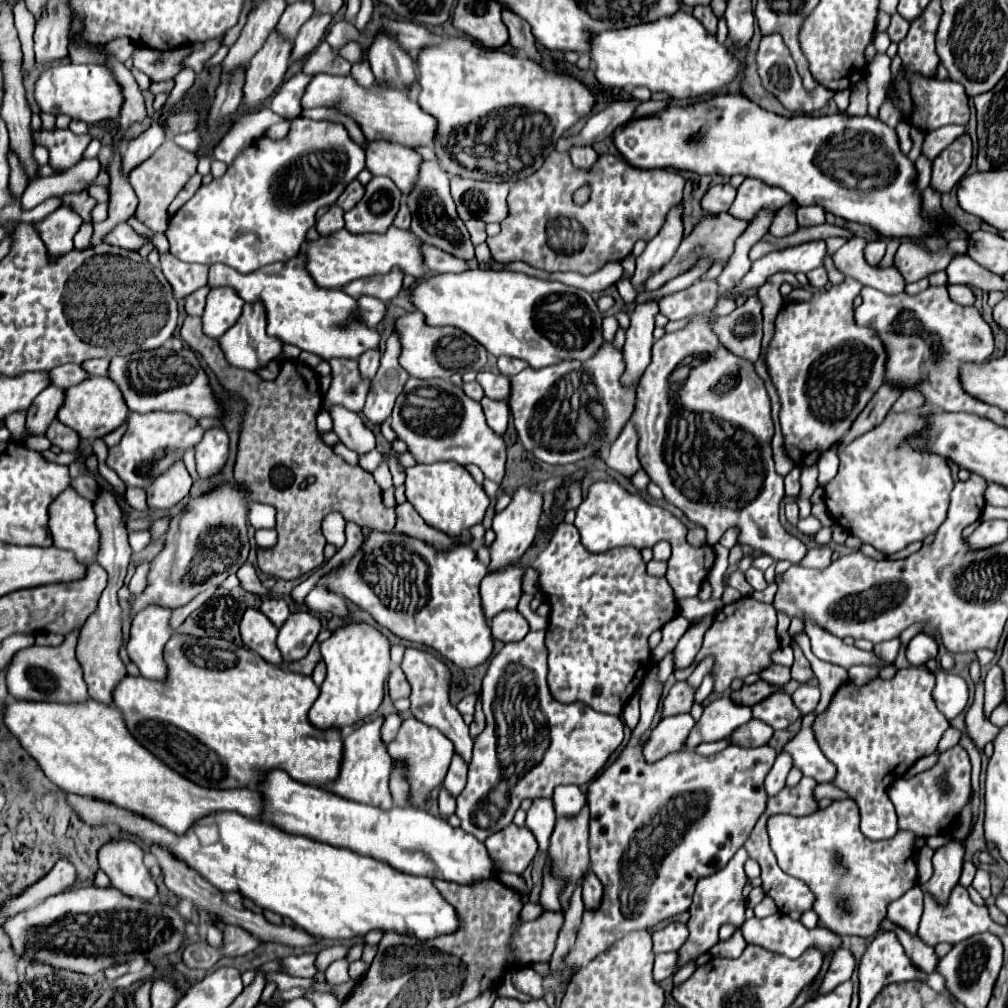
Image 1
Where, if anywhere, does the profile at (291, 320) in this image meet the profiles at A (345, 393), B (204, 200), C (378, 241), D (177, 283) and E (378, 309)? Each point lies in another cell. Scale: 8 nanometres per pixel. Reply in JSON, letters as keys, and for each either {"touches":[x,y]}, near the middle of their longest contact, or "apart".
{"A":{"touches":[343,358]},"B":{"touches":[256,269]},"C":{"touches":[313,278]},"D":{"touches":[208,273]},"E":{"touches":[362,316]}}

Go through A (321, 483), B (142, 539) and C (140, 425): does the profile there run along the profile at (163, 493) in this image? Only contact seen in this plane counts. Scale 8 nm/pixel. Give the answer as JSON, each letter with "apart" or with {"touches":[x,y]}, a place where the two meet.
{"A":"apart","B":"apart","C":{"touches":[163,472]}}

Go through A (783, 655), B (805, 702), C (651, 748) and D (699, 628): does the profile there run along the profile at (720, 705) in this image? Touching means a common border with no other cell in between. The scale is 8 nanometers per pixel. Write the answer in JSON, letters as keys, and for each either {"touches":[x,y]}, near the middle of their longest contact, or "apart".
{"A":"apart","B":"apart","C":{"touches":[687,734]},"D":"apart"}

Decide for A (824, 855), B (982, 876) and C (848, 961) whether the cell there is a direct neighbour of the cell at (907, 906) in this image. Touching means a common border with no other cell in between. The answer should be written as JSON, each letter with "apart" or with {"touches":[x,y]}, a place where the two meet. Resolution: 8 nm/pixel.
{"A":{"touches":[896,899]},"B":"apart","C":"apart"}

